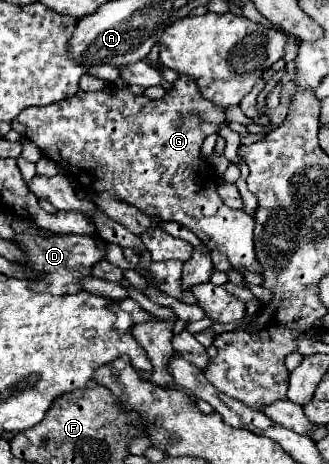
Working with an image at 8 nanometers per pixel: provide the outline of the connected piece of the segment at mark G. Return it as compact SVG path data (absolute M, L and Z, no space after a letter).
M179 76L179 78L171 84L171 88L165 92L165 96L163 96L163 98L157 98L157 100L151 100L151 98L147 98L145 94L135 96L135 94L129 90L129 86L119 88L119 86L115 86L115 84L107 84L105 88L101 88L101 90L97 90L97 92L83 92L83 90L81 90L79 94L75 94L75 98L65 98L63 102L55 102L55 104L51 104L51 106L31 106L31 108L23 110L23 112L19 114L17 120L27 128L27 130L25 130L25 136L27 136L31 142L35 142L35 144L39 146L39 150L41 150L49 160L57 162L57 164L61 166L61 170L65 170L65 172L69 172L69 174L75 174L75 178L77 178L77 182L79 182L81 186L91 186L95 192L111 190L111 192L115 192L115 196L117 196L121 202L127 202L127 204L131 204L131 206L143 210L143 212L149 214L149 216L159 216L159 218L165 220L165 222L177 222L177 224L185 226L185 228L191 230L209 250L219 250L219 252L223 252L223 254L231 260L231 264L233 264L235 270L239 270L239 268L241 268L241 270L251 270L251 272L259 272L259 270L261 270L259 262L255 260L255 248L253 248L253 228L255 228L253 218L251 218L249 214L245 214L243 210L231 210L231 208L227 208L227 206L223 204L223 200L217 196L217 184L215 184L215 182L217 182L217 174L213 174L213 170L211 170L211 168L207 166L207 162L201 158L201 144L203 144L203 140L205 140L209 134L217 134L217 132L219 132L219 126L225 124L225 110L223 110L221 106L215 106L213 102L207 102L207 100L201 96L201 92L199 92L197 84L193 82L193 78Z

